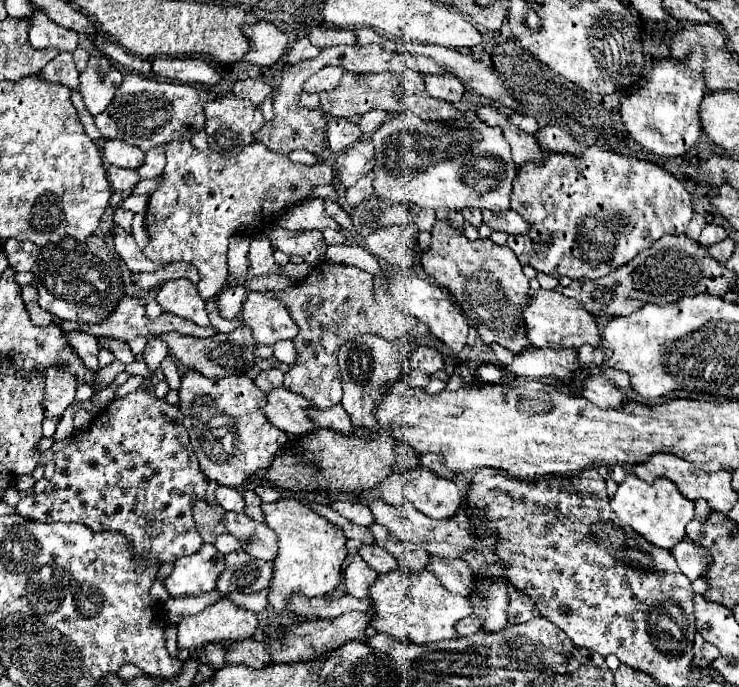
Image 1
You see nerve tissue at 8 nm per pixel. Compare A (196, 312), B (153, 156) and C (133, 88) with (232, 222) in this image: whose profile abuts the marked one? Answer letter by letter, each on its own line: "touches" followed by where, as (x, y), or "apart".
A: touches (199, 293)
B: touches (165, 161)
C: touches (176, 140)

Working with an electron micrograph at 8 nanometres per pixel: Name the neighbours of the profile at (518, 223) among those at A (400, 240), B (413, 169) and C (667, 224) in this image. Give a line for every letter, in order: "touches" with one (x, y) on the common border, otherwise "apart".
A: apart
B: touches (495, 211)
C: touches (524, 219)

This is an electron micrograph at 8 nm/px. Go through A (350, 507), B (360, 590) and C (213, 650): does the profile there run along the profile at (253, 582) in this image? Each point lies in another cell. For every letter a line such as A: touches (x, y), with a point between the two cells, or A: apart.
A: apart
B: apart
C: apart

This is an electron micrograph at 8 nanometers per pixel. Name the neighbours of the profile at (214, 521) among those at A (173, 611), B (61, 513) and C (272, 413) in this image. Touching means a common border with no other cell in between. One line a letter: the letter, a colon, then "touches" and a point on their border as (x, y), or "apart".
A: apart
B: touches (195, 521)
C: apart

